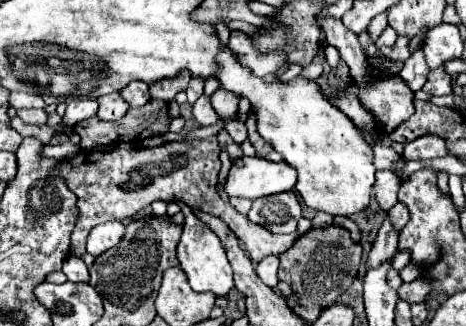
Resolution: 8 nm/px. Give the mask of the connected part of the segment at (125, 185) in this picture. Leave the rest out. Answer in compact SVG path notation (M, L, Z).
M205 137L205 139L187 139L187 141L171 141L165 143L161 147L155 149L143 149L143 147L135 147L135 149L113 149L111 153L107 151L81 151L77 153L73 159L65 159L59 167L59 173L63 175L67 187L77 195L79 199L79 219L75 223L75 233L71 235L71 255L81 257L85 253L85 241L89 231L105 221L125 221L131 219L139 213L143 213L153 201L161 199L161 201L183 201L185 205L193 207L193 209L201 209L205 213L211 213L215 217L219 217L221 221L225 221L229 225L229 229L237 235L237 239L243 243L243 247L247 249L249 257L259 263L263 257L267 255L279 255L285 253L295 239L299 237L297 231L289 233L289 235L273 235L271 231L251 223L245 215L241 215L239 211L235 211L235 207L231 207L229 201L225 201L215 185L217 185L217 175L221 169L221 161L219 161L219 153L221 147L217 143L217 137Z

